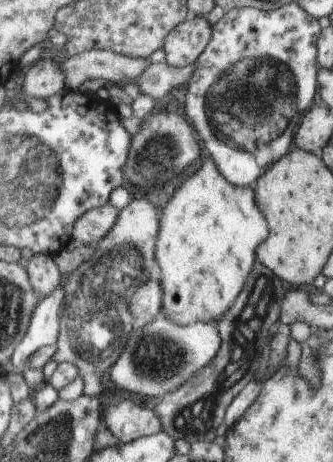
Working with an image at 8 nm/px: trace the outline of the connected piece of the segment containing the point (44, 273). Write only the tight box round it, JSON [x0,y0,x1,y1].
[24,253,61,298]

